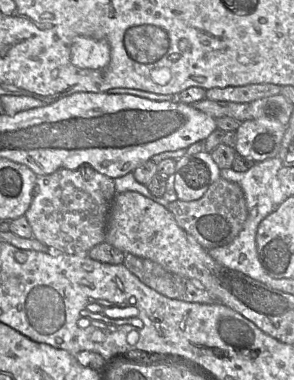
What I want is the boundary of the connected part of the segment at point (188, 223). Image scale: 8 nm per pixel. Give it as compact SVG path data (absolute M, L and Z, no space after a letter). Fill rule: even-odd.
M219 178L205 194L194 201L176 201L168 204L177 224L206 250L229 244L243 229L248 218L245 195L239 184Z

